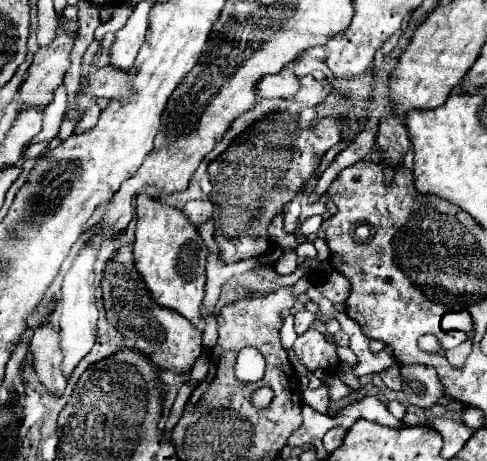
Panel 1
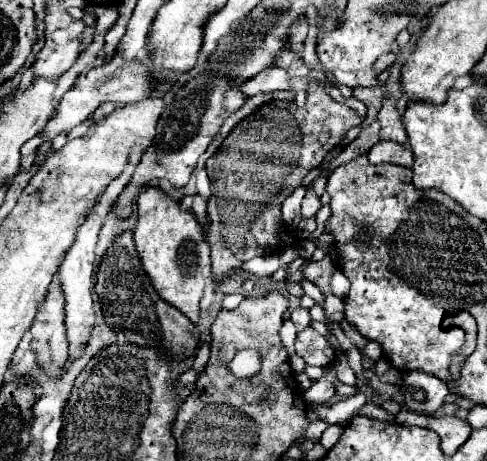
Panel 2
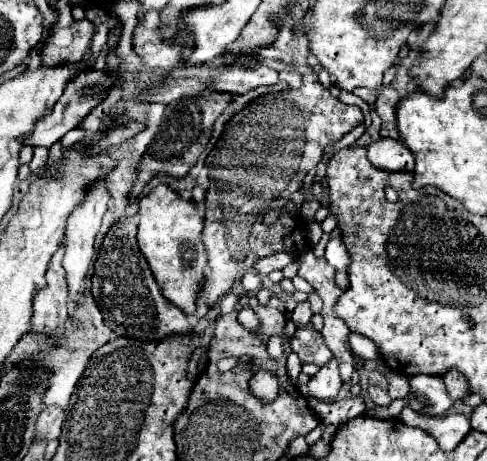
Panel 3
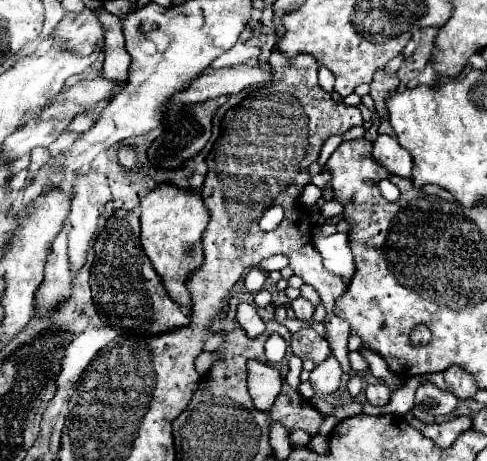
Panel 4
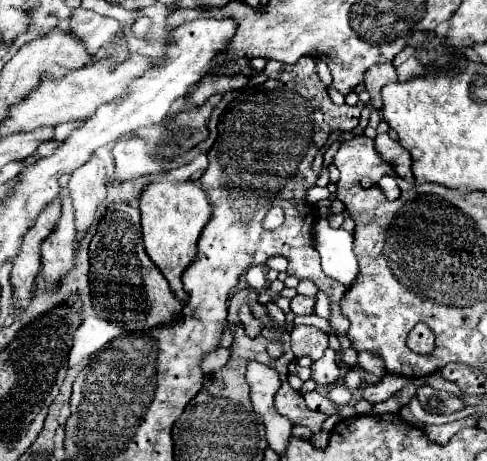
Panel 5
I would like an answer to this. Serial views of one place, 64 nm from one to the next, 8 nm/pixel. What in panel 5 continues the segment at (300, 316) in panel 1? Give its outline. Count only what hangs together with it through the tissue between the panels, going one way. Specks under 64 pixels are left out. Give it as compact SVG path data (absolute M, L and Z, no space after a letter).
M296 294L292 298L292 312L296 316L304 316L304 314L314 314L314 304L316 304L316 298L312 296L300 296Z

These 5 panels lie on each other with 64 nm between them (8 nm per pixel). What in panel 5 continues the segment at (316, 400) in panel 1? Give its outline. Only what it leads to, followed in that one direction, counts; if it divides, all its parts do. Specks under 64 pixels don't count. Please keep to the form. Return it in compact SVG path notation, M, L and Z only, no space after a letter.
M328 348L324 356L312 364L312 380L318 386L330 386L338 378L340 378L340 368L336 364L336 354L332 348Z

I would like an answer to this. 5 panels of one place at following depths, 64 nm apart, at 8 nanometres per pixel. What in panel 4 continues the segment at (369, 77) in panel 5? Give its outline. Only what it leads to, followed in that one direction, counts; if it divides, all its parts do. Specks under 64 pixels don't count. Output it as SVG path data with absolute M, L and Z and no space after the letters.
M376 70L374 80L370 82L370 96L372 96L372 100L376 104L376 112L382 116L382 120L386 116L386 112L384 112L384 100L388 96L388 92L392 88L396 88L396 86L398 86L396 74L386 74L386 70Z

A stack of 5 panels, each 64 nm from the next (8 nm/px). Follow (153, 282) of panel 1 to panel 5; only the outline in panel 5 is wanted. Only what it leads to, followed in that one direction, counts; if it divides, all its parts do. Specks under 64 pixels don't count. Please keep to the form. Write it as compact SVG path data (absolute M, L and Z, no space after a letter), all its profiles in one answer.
M198 180L180 182L152 182L140 196L142 214L142 240L146 254L160 268L164 278L170 282L172 292L180 302L186 302L186 292L182 288L182 272L196 256L196 242L202 228L210 220L212 204L200 188Z

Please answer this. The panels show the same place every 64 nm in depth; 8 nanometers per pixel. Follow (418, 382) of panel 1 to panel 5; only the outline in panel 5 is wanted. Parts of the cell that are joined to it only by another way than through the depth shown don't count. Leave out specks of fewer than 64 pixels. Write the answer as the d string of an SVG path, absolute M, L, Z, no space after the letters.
M422 386L416 392L416 396L418 396L422 408L430 414L454 414L466 406L462 398L456 398L448 392L434 390L432 386Z

